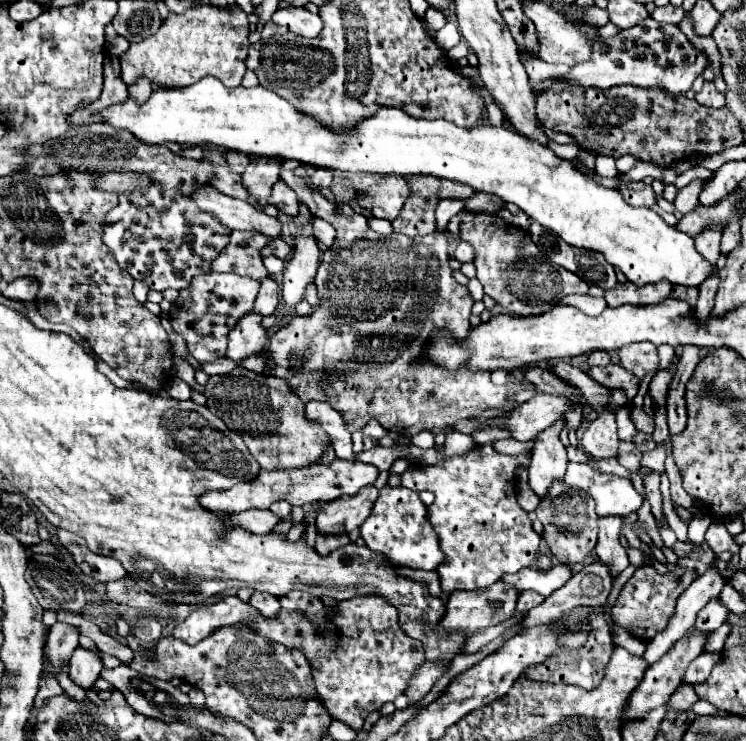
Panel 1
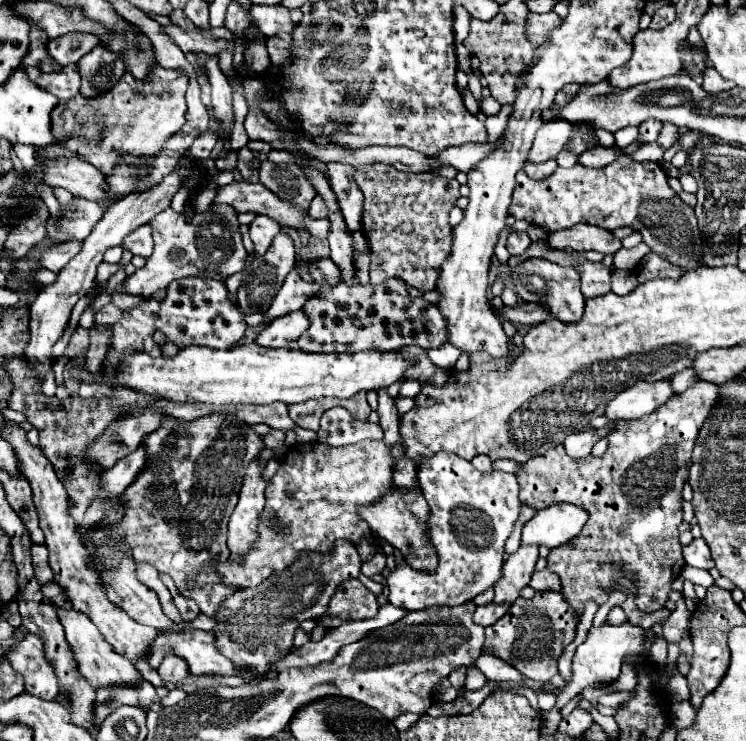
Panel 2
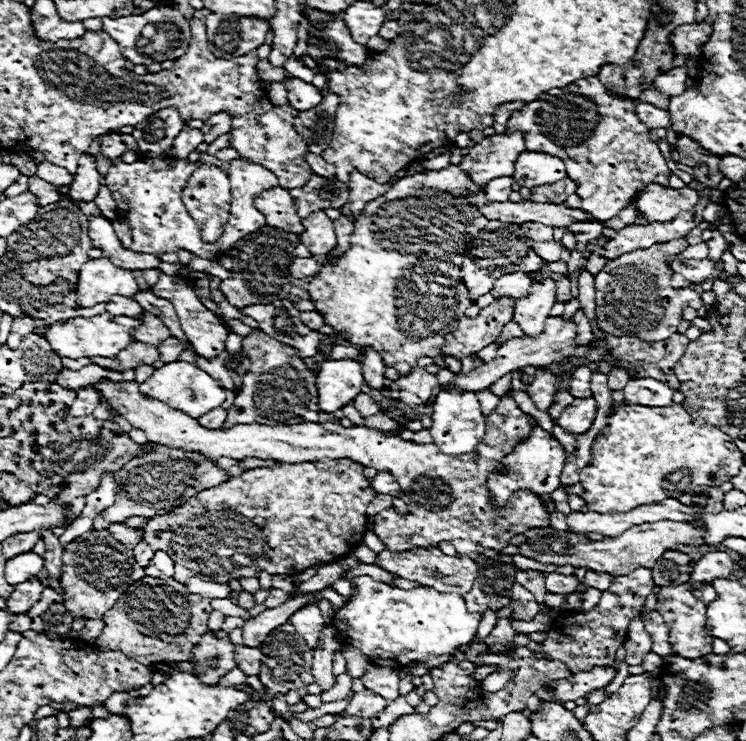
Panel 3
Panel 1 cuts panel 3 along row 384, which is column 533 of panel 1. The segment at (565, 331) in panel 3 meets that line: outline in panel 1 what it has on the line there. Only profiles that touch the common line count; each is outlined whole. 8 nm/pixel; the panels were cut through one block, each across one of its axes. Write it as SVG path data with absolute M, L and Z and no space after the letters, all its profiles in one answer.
M556 422L556 426L548 426L548 430L540 432L534 438L532 448L532 464L530 464L530 488L542 498L548 486L554 480L560 480L566 472L566 450L560 442L560 432L564 422Z

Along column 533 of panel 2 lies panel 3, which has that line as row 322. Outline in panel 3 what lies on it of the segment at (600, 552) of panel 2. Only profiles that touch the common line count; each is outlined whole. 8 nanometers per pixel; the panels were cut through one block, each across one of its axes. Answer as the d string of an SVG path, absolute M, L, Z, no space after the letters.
M498 298L490 306L482 308L476 318L460 318L456 330L446 334L442 354L466 358L496 342L504 324L512 320L512 306L514 302L510 298Z

